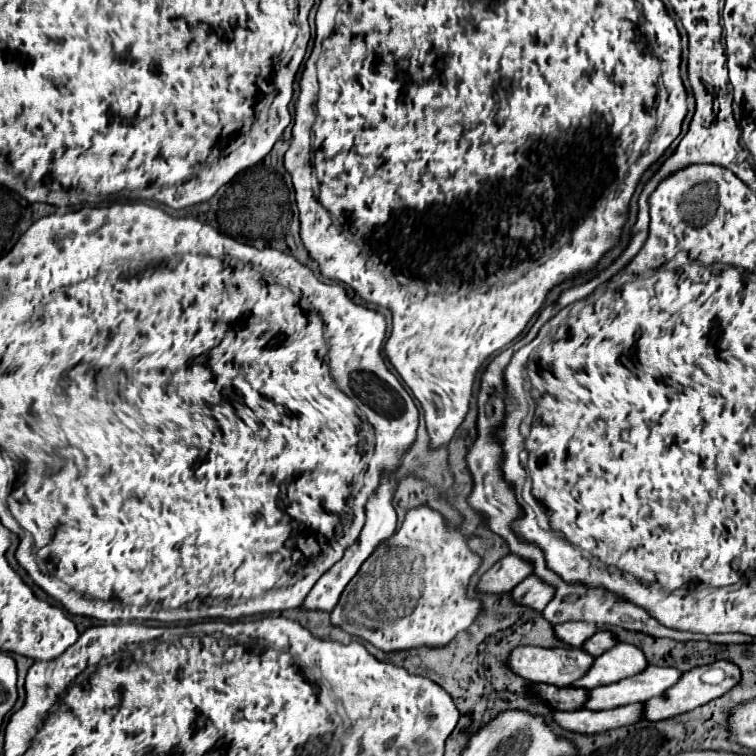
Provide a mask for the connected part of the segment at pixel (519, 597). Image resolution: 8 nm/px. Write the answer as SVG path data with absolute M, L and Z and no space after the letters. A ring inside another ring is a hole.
M537 575L525 577L515 589L513 589L513 599L517 603L527 603L527 607L535 607L537 611L545 609L547 603L555 597L555 587L539 579Z

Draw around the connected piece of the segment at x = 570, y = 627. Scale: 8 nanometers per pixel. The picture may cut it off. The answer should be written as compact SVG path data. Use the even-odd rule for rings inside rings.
M563 623L555 627L555 633L559 635L559 639L571 647L583 647L583 643L597 631L597 623Z

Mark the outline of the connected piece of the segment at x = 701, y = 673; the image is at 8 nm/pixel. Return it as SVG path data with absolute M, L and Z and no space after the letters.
M715 661L709 665L695 667L687 673L683 673L683 679L679 679L679 683L675 683L675 687L671 687L671 691L665 691L665 695L661 695L657 699L649 699L645 703L647 719L649 721L661 721L661 719L691 711L695 707L701 707L701 705L725 695L727 691L731 691L739 681L741 681L741 669L733 661Z

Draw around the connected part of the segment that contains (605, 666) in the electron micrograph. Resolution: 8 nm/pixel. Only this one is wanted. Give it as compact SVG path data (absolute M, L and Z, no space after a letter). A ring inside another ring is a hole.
M617 643L611 651L597 657L591 671L587 671L587 675L583 675L579 683L573 683L573 687L595 689L601 685L611 685L625 677L641 673L647 665L647 657L639 647L631 643Z

